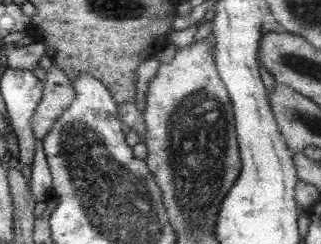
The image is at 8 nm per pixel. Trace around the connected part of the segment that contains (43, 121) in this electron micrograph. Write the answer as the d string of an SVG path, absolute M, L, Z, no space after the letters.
M52 64L45 72L41 85L41 100L30 117L30 128L35 140L42 142L52 123L74 101L74 95L69 78Z

